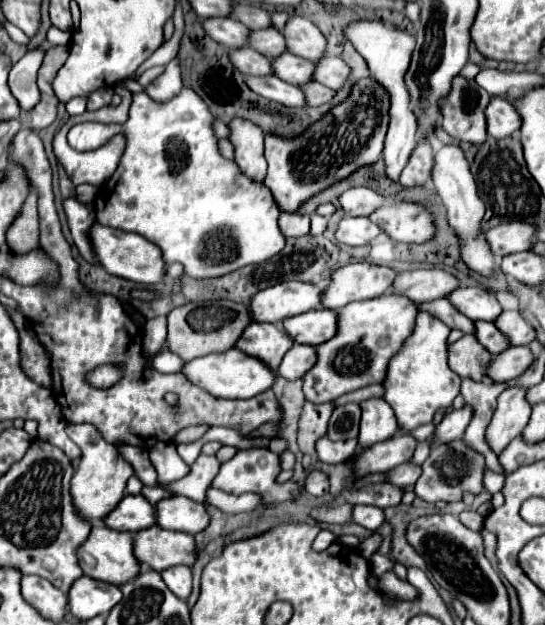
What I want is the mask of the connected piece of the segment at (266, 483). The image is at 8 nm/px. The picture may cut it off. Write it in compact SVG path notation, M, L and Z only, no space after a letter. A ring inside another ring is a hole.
M247 449L247 451L237 451L233 459L221 463L221 469L215 477L215 481L211 483L211 487L223 489L227 493L233 495L241 495L241 493L261 493L263 495L263 503L283 503L283 501L291 501L297 495L297 485L287 481L283 485L275 483L275 477L279 475L279 455L269 451L269 449Z

